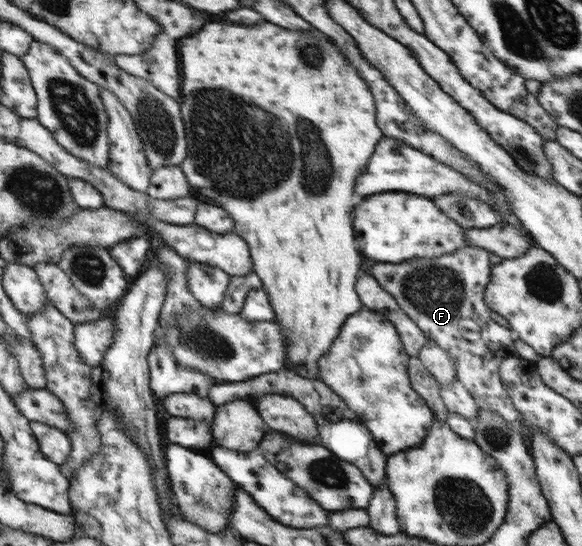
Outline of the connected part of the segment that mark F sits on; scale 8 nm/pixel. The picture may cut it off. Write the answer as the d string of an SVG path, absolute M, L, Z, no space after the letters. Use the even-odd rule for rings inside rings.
M470 244L459 249L458 252L451 253L448 256L443 256L441 258L414 259L395 264L375 263L375 265L371 265L371 269L369 269L369 274L374 276L375 281L378 282L378 284L382 286L387 293L390 293L391 297L394 297L396 304L401 308L401 311L404 311L405 315L407 315L411 321L415 322L415 325L422 330L427 339L433 340L441 349L444 349L448 353L448 356L453 361L454 370L456 371L456 379L459 383L463 384L463 387L465 387L465 389L471 395L472 399L475 401L475 404L477 404L480 409L494 410L494 413L501 414L502 418L506 421L506 425L513 425L518 429L526 429L522 423L521 414L514 408L514 404L511 402L510 395L507 393L507 389L504 387L503 381L501 380L501 373L499 372L501 361L503 361L503 359L506 357L516 355L514 350L515 334L504 324L504 322L500 321L493 315L493 312L484 302L485 286L490 283L490 276L492 272L493 267L489 262L489 252L481 249L481 247L477 245Z

